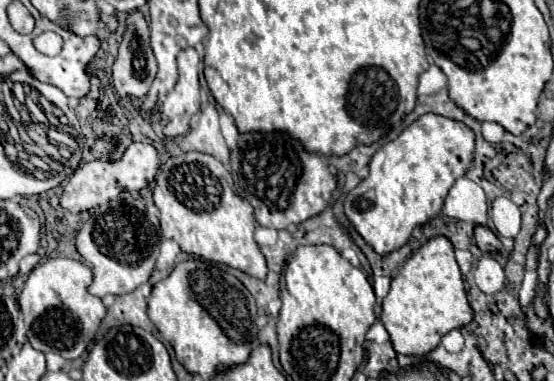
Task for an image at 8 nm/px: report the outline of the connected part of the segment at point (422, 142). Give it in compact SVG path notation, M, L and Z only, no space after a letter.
M426 113L408 125L394 141L382 145L370 161L370 175L348 193L344 201L344 213L358 229L358 233L374 247L376 253L386 255L400 249L412 235L412 229L420 223L428 223L432 215L444 207L444 197L458 177L468 171L474 157L474 131L462 121L448 119L444 115Z

